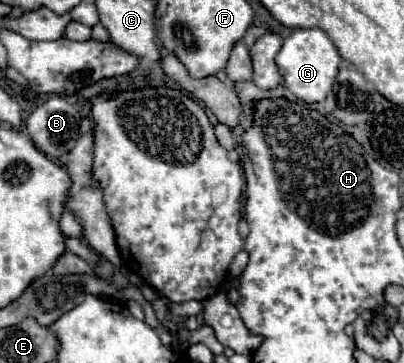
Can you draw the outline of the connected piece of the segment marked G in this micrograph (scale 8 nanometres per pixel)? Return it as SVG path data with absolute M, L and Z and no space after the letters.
M297 29L297 31L293 31L285 39L285 43L275 59L289 91L305 103L319 103L325 99L325 95L331 91L331 87L335 83L335 75L337 75L341 61L343 59L339 57L333 41L321 29Z

